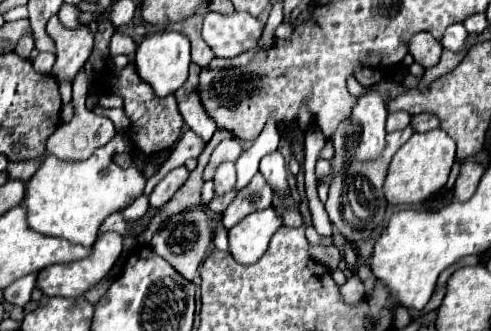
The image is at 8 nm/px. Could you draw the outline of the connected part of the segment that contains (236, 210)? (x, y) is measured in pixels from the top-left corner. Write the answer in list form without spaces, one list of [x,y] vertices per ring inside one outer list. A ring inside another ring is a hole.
[[[258,172],[250,184],[246,188],[242,188],[236,198],[230,202],[230,206],[224,210],[222,214],[222,222],[226,228],[232,228],[234,224],[238,224],[244,216],[256,212],[256,210],[264,210],[272,206],[272,198],[274,192],[270,188],[270,184],[264,180],[264,176]]]

